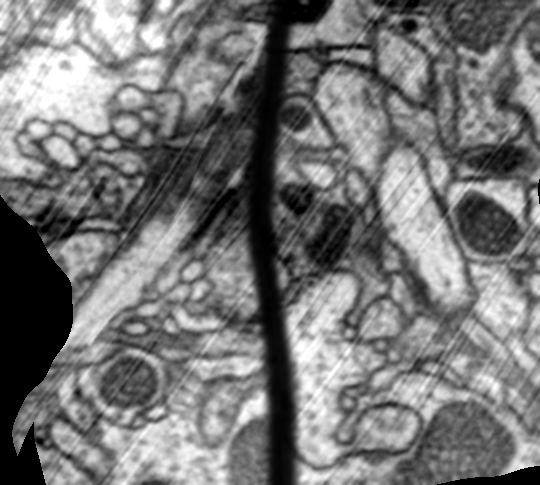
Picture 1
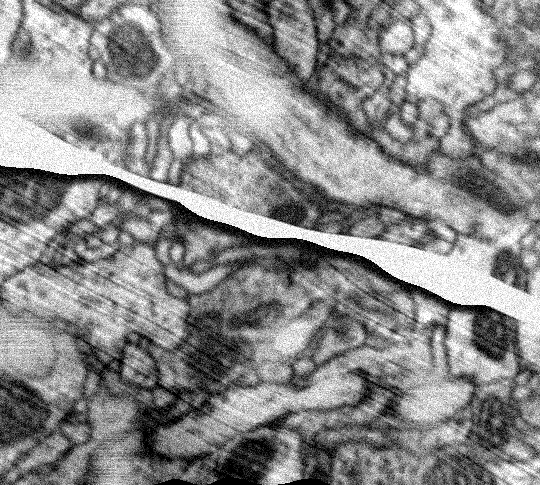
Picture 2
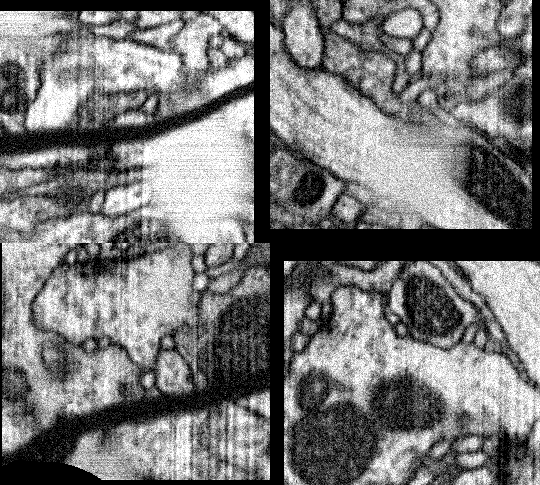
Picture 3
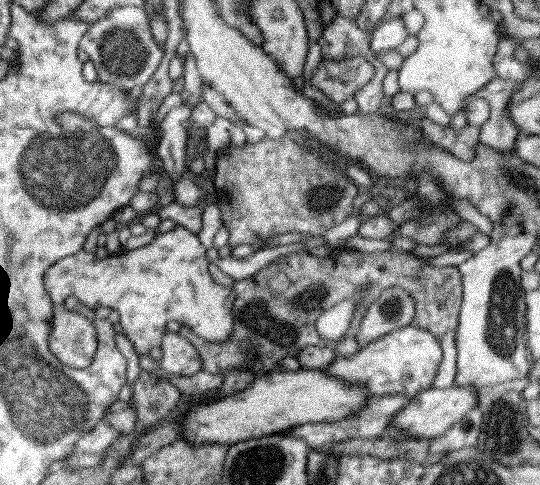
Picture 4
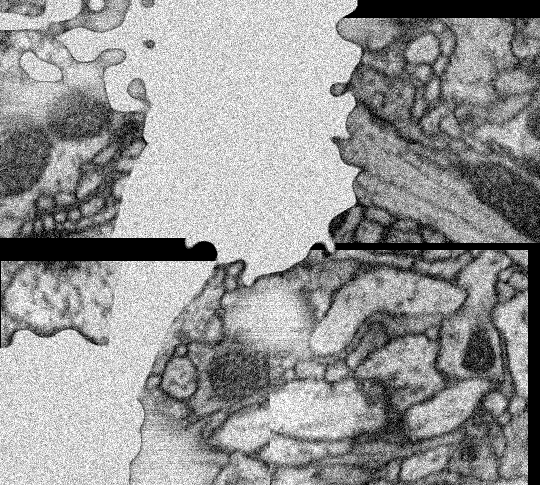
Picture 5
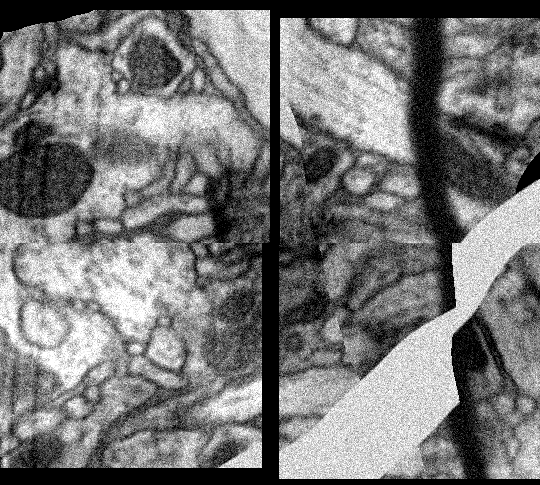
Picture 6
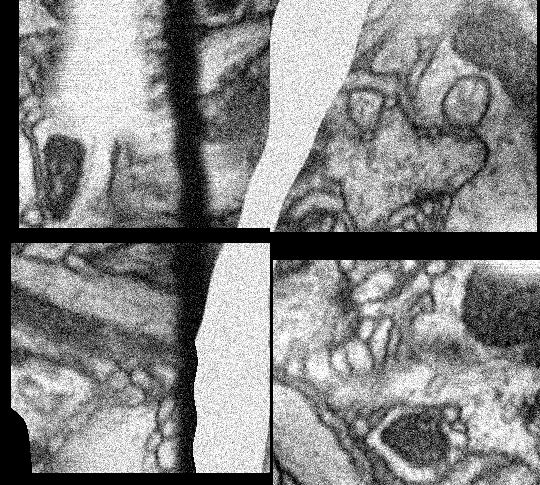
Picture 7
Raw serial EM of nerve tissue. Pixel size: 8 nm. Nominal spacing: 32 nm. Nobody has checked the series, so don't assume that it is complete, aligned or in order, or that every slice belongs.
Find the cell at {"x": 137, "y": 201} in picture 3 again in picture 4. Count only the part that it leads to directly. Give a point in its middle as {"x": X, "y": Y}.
{"x": 462, "y": 435}

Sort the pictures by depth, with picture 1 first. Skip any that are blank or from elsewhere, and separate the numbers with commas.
1, 4, 2, 7, 6, 5, 3

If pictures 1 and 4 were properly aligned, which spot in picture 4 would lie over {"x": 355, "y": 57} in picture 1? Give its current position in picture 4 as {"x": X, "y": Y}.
{"x": 443, "y": 371}

